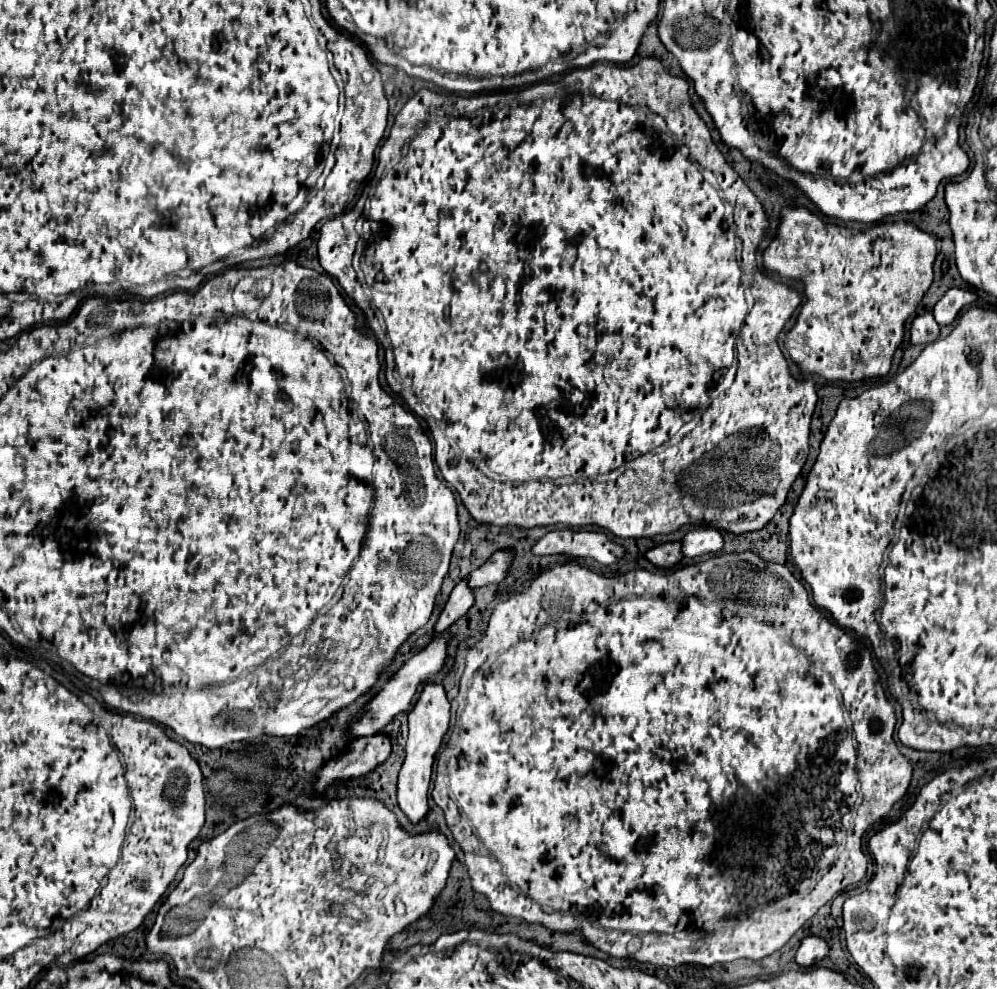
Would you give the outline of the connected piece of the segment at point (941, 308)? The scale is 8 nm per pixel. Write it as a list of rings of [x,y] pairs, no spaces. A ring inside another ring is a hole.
[[[954,287],[954,289],[950,289],[950,291],[934,305],[934,311],[932,311],[932,313],[934,313],[938,325],[950,325],[950,323],[958,317],[958,313],[960,313],[964,307],[972,305],[974,301],[976,301],[976,295],[974,295],[972,291]]]

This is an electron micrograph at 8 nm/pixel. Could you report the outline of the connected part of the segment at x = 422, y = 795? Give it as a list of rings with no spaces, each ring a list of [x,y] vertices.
[[[440,683],[426,685],[416,707],[408,713],[410,735],[408,735],[405,746],[404,765],[402,765],[400,777],[398,777],[398,805],[410,817],[412,823],[420,821],[428,811],[428,787],[430,787],[432,763],[434,763],[436,751],[442,745],[442,737],[448,731],[448,721],[450,721],[450,703],[446,699],[444,687]]]

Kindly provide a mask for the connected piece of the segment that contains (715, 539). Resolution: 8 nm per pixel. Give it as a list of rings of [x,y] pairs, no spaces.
[[[692,529],[682,539],[684,557],[698,557],[706,553],[720,553],[724,547],[724,537],[718,529]]]

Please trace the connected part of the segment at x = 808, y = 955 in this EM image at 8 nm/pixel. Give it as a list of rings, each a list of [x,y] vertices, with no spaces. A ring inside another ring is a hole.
[[[808,935],[808,937],[804,937],[804,941],[796,953],[796,963],[810,967],[810,965],[822,961],[828,955],[828,951],[830,951],[830,947],[828,947],[826,939],[822,939],[818,935]]]

